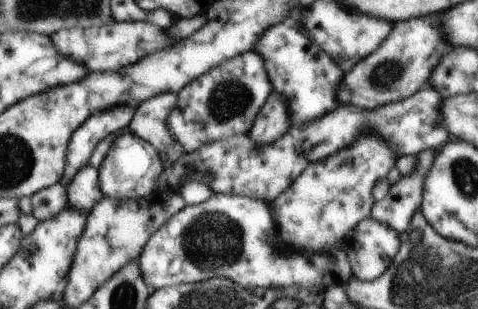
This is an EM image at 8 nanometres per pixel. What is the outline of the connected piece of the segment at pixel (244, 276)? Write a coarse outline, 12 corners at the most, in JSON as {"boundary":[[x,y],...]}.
{"boundary":[[214,193],[138,258],[146,286],[242,287],[353,277],[347,253],[277,248],[271,204]]}

